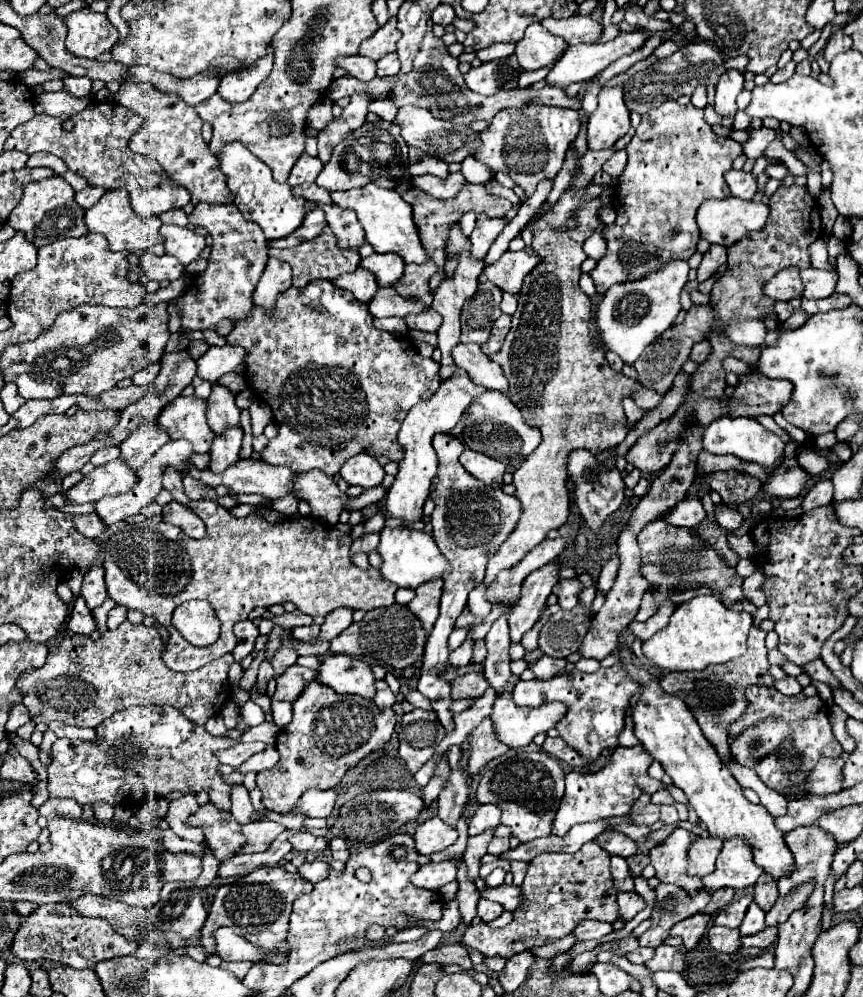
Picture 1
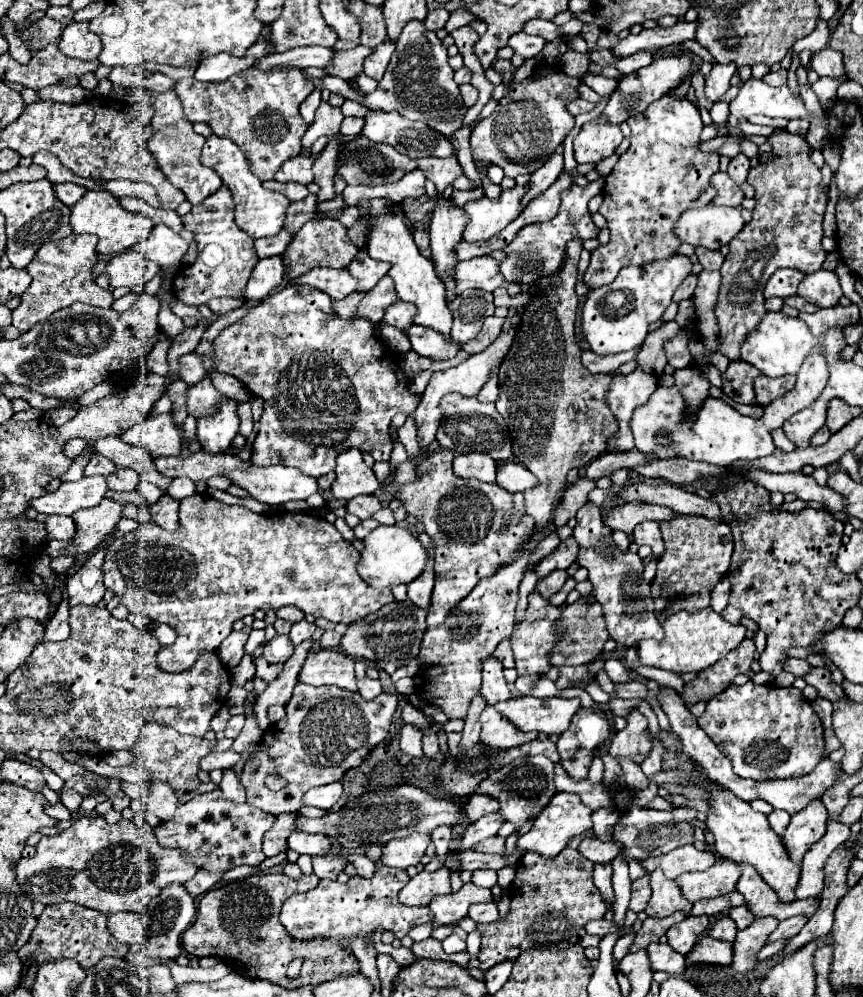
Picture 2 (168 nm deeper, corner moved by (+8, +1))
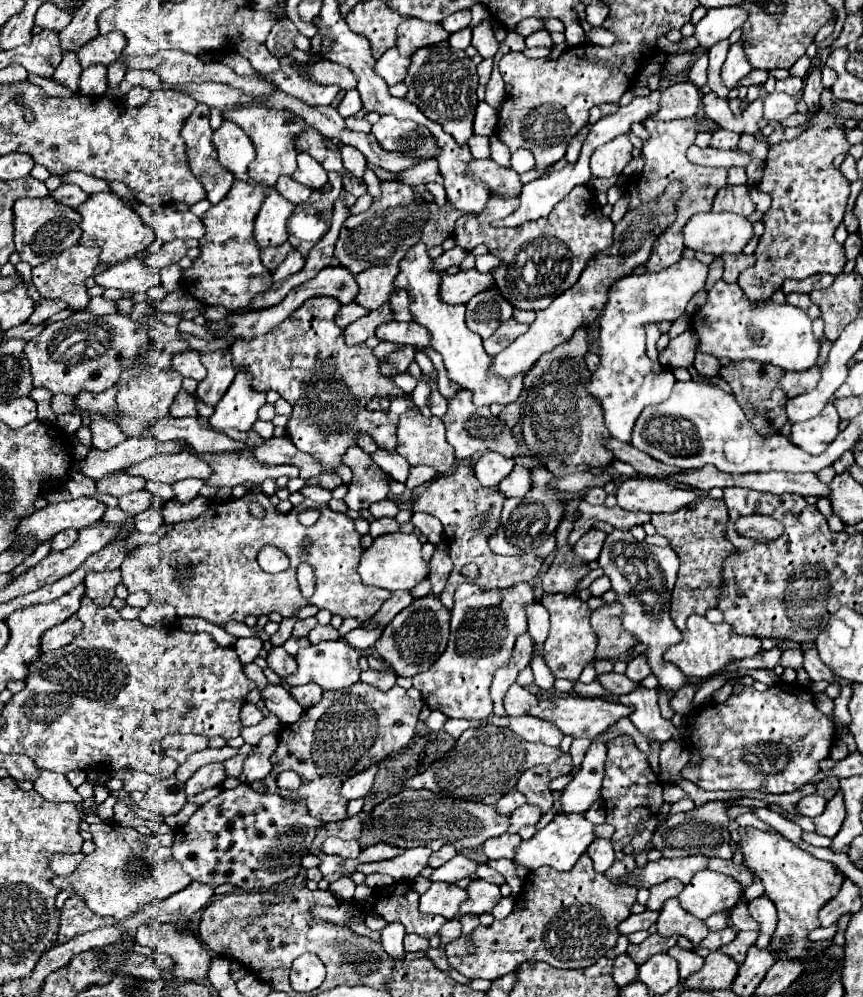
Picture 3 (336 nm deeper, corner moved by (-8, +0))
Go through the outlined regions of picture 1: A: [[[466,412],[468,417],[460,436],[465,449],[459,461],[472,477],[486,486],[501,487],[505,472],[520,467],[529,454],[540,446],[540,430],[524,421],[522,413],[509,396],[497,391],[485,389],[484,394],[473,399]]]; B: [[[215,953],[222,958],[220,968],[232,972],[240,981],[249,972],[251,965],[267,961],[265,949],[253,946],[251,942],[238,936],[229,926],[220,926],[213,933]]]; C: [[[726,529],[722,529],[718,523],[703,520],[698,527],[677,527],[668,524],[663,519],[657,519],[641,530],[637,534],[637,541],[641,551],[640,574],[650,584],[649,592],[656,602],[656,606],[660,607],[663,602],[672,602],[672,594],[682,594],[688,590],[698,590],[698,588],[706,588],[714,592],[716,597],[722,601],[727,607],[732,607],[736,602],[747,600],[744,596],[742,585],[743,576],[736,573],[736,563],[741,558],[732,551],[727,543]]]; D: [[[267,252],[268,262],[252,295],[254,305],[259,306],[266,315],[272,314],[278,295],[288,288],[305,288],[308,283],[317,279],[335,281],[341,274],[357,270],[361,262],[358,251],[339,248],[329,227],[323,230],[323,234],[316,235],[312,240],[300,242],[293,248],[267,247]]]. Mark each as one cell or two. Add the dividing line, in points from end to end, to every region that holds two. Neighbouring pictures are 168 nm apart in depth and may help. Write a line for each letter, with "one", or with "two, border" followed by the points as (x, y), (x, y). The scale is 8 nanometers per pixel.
A: two, border (465, 448), (485, 453), (500, 461), (508, 469)
B: two, border (223, 961), (247, 960), (251, 964)
C: two, border (695, 527), (721, 557), (729, 565), (734, 566)
D: two, border (269, 257), (275, 257), (289, 266), (292, 273), (292, 286)

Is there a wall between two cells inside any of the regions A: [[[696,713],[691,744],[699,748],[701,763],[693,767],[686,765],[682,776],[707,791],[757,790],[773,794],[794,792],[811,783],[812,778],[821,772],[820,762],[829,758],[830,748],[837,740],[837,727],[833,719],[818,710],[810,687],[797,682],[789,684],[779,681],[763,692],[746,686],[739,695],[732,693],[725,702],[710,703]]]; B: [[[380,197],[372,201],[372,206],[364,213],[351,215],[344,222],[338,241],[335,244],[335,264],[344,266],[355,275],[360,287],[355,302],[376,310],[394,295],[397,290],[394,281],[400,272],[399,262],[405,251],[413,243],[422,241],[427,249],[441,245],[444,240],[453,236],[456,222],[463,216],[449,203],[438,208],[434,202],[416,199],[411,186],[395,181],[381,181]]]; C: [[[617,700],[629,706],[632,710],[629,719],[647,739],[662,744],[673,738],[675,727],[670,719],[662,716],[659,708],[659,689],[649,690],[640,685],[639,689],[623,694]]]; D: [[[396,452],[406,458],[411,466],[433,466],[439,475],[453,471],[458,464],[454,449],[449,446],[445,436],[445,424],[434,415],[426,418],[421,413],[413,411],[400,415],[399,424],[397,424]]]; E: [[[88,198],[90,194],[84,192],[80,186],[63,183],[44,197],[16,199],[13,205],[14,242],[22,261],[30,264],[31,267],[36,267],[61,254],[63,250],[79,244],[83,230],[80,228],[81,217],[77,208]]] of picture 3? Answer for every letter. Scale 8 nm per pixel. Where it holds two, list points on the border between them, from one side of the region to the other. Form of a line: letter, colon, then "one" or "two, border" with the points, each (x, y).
A: one
B: two, border (397, 264), (370, 265), (355, 275)
C: one
D: one
E: two, border (50, 194), (62, 204), (76, 209)

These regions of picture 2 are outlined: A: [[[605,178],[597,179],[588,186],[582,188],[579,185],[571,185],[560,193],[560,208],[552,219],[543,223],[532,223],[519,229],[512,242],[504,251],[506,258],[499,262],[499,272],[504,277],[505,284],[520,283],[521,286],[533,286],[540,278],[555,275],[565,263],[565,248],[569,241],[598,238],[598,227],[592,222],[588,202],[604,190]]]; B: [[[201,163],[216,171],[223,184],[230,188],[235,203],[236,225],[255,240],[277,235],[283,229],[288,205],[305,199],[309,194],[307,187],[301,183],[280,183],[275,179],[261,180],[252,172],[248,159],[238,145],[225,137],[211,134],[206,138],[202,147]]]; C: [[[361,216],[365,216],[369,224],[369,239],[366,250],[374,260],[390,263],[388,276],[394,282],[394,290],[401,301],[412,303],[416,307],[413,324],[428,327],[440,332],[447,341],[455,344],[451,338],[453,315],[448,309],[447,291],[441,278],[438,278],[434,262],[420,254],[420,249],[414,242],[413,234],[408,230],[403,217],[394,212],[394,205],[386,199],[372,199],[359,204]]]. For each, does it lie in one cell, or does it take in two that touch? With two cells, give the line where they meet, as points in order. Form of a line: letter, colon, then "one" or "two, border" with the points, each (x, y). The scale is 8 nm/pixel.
A: one
B: two, border (262, 180), (261, 184), (263, 186), (281, 192), (291, 201)
C: one

